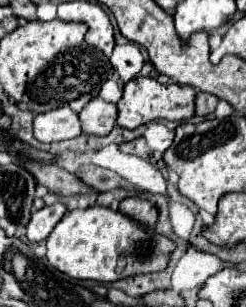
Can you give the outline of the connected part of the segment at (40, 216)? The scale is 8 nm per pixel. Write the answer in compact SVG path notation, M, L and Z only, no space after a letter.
M53 203L49 207L43 207L31 215L31 221L27 223L27 239L29 241L43 241L53 231L53 227L61 221L67 207L63 203Z

